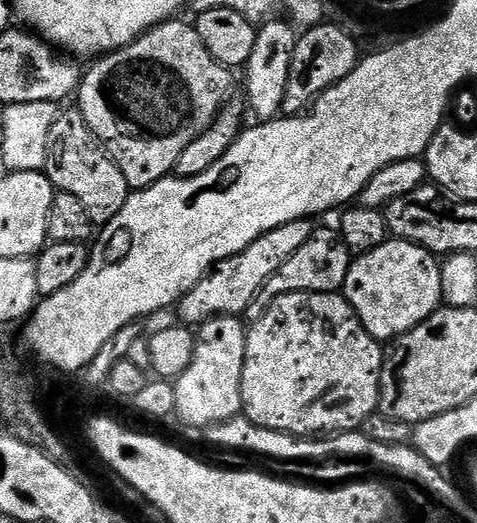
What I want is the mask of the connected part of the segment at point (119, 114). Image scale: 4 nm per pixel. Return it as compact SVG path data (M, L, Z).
M179 18L163 21L156 28L150 28L145 35L138 36L133 43L125 45L124 48L117 49L116 52L108 52L106 56L96 59L92 64L95 65L88 72L86 69L79 81L79 90L77 93L79 104L77 104L77 110L83 115L85 122L89 126L89 130L93 130L93 134L99 139L107 155L113 158L113 162L121 170L121 174L125 174L125 182L128 189L131 190L148 188L156 184L159 180L168 179L174 173L177 166L177 158L181 158L181 154L185 154L185 150L189 147L189 142L193 142L201 134L205 134L205 130L209 130L211 123L219 117L219 112L232 99L232 69L226 68L221 62L217 62L213 58L213 54L209 54L209 50L205 50L205 42L201 42L194 23L188 22L188 24L182 24Z

